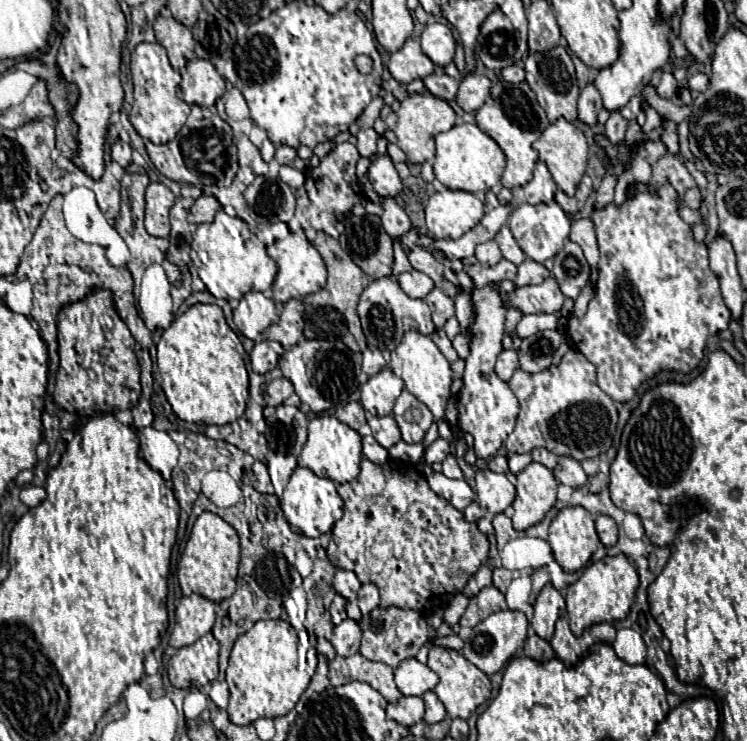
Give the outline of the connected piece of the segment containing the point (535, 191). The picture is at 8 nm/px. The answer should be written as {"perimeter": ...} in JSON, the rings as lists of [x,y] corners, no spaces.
{"perimeter":[[[538,161],[534,167],[534,177],[532,181],[528,181],[522,187],[522,195],[524,201],[528,201],[530,205],[538,205],[538,203],[550,203],[554,199],[554,191],[556,191],[556,183],[546,167],[544,161]]]}

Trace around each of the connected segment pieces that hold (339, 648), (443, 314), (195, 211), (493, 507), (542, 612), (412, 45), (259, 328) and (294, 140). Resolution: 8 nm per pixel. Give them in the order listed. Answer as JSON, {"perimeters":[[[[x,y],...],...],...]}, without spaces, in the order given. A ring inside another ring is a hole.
{"perimeters":[[[[344,619],[340,625],[334,627],[334,635],[332,635],[330,643],[334,645],[334,649],[340,657],[350,657],[350,655],[358,653],[360,639],[362,639],[360,625],[352,619]]],[[[438,287],[432,289],[426,297],[428,307],[432,309],[432,321],[442,327],[452,315],[454,315],[454,301],[448,299],[448,295],[444,295]]],[[[202,195],[202,197],[198,197],[198,199],[194,201],[194,205],[190,207],[188,221],[190,221],[190,223],[196,223],[196,225],[200,225],[200,223],[212,223],[214,215],[216,215],[220,209],[222,209],[222,207],[220,207],[220,203],[218,203],[216,197],[212,197],[212,195]]],[[[482,469],[476,473],[476,495],[482,509],[490,513],[502,513],[516,497],[514,485],[504,473]]],[[[552,585],[544,587],[534,603],[534,615],[532,615],[532,627],[538,637],[550,641],[554,635],[554,623],[566,615],[566,603],[560,591],[556,591]]],[[[408,39],[396,55],[390,55],[388,69],[396,81],[410,83],[434,73],[434,63],[420,51],[420,43],[416,39]]],[[[248,293],[240,299],[238,307],[234,309],[234,325],[240,329],[240,333],[252,341],[266,331],[272,323],[276,323],[278,313],[276,305],[270,297],[264,293]]],[[[292,1],[282,9],[272,11],[266,19],[250,25],[246,31],[246,43],[236,51],[236,77],[240,93],[244,95],[252,121],[268,133],[268,139],[278,145],[300,147],[308,145],[314,149],[326,139],[334,139],[338,133],[348,131],[350,123],[368,107],[368,103],[382,89],[382,61],[376,51],[376,41],[366,29],[364,21],[356,13],[342,9],[336,15],[328,15],[318,5],[306,5],[302,1]],[[356,55],[368,55],[374,61],[372,73],[364,75],[356,69]]]]}

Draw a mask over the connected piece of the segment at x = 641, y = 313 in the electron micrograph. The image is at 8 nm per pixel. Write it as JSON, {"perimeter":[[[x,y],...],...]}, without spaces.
{"perimeter":[[[638,185],[634,197],[628,197],[622,207],[608,205],[606,209],[596,209],[592,221],[600,247],[596,295],[582,319],[570,317],[566,331],[572,345],[596,365],[598,387],[614,401],[626,403],[646,379],[652,379],[660,371],[678,371],[684,375],[694,371],[704,357],[708,337],[728,329],[730,311],[720,295],[718,277],[708,265],[706,245],[694,241],[692,229],[676,211],[676,191],[672,187],[664,187],[664,191],[658,191],[658,197],[652,197],[644,185]]]}

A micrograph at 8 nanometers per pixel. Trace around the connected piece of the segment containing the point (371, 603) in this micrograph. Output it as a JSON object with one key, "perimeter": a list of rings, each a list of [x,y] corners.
{"perimeter":[[[372,583],[362,585],[360,595],[358,595],[358,605],[360,605],[362,615],[368,615],[372,609],[378,607],[378,603],[380,603],[380,595],[378,595],[376,585],[372,585]]]}

